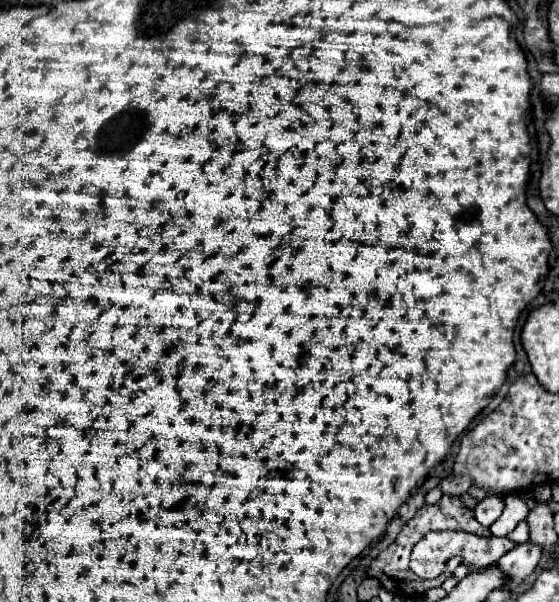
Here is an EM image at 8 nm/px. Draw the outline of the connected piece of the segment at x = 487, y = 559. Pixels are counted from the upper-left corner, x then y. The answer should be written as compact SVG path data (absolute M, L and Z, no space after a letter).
M430 531L430 535L424 535L412 551L412 559L410 559L410 569L424 579L434 579L444 571L444 565L450 557L460 555L464 557L464 565L470 571L480 571L486 567L492 567L498 563L498 559L508 553L516 543L512 543L506 537L478 537L478 535L470 535L466 531Z

